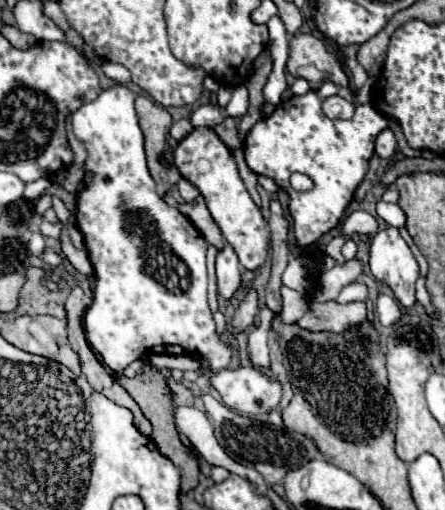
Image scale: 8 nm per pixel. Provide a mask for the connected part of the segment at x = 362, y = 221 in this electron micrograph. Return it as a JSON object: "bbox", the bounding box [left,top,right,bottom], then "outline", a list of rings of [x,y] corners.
{"bbox":[343,209,377,235],"outline":[[[361,209],[353,211],[353,213],[347,217],[347,221],[343,223],[343,233],[345,233],[345,235],[355,235],[355,233],[365,233],[365,235],[369,235],[369,233],[375,233],[375,231],[377,231],[377,221],[375,221],[375,217],[371,217],[369,213],[365,213],[365,211],[361,211]]]}

